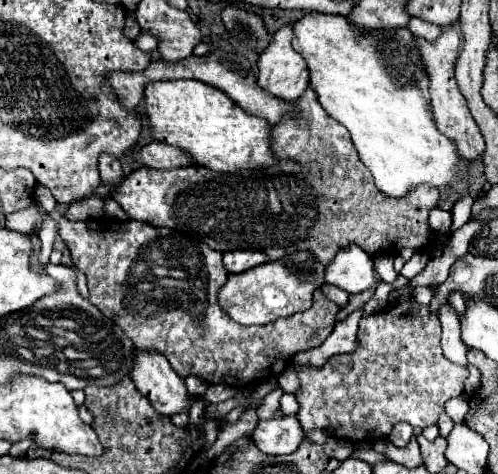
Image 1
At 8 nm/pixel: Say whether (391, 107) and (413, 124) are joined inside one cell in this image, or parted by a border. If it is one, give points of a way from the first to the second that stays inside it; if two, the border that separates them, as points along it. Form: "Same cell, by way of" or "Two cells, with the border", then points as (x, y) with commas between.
Same cell, by way of (404, 113)

